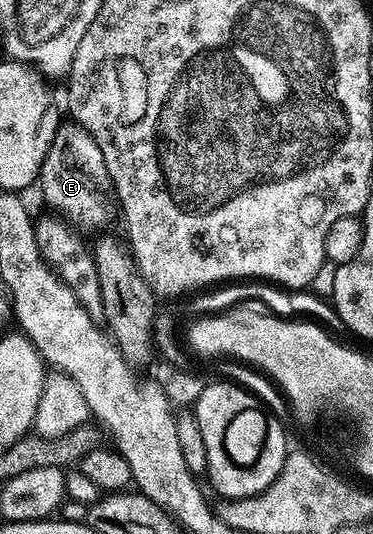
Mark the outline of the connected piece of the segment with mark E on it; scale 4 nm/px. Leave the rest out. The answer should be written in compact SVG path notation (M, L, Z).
M67 120L64 126L54 127L55 135L49 144L49 152L41 164L41 172L37 190L43 193L43 198L52 206L56 215L62 216L72 227L80 231L103 230L117 222L117 199L111 185L111 178L105 168L105 156L101 156L101 148L97 148L97 140L85 132L74 120Z

